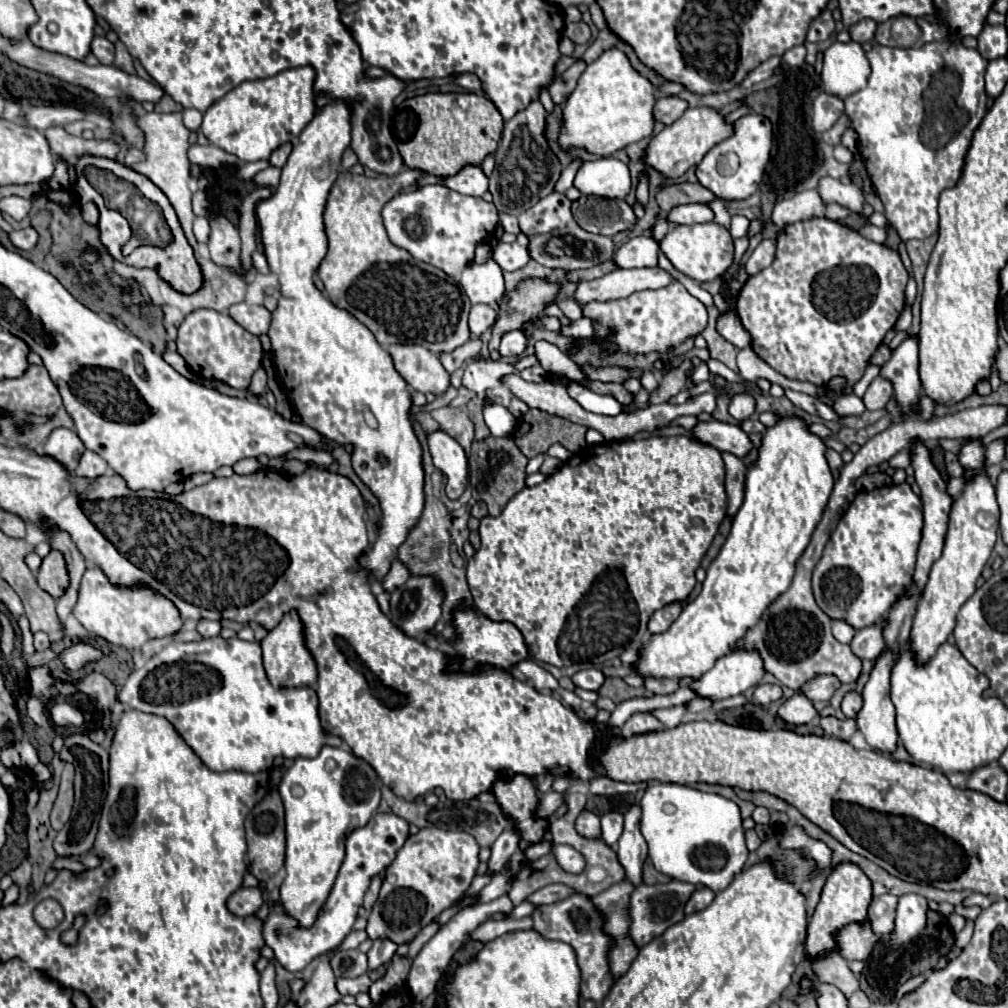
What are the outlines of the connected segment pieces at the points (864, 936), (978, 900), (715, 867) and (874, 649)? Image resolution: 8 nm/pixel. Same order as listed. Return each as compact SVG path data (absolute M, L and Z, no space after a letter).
M866 919L862 925L844 925L834 933L834 941L838 945L838 953L846 957L846 961L868 961L874 947L880 943L880 935L872 931L870 919Z
M970 893L968 897L966 897L966 901L962 901L962 905L964 907L972 907L972 905L980 905L982 909L984 907L988 907L992 901L990 901L990 897L986 897L986 895L982 895L982 893Z
M652 783L640 805L640 829L656 871L678 881L710 887L716 893L726 889L742 871L748 859L748 849L744 843L740 809L734 801L676 783Z
M884 621L878 625L872 625L872 627L864 627L864 629L858 629L850 647L852 647L852 653L860 659L870 659L874 661L882 649L884 649L884 639L882 639L882 629L884 629Z

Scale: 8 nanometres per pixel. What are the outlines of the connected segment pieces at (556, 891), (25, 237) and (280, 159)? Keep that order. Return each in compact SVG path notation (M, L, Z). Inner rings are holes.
M546 885L546 887L538 889L538 893L532 893L530 897L526 897L526 901L530 901L532 905L548 905L548 903L562 901L572 893L574 893L574 889L570 889L566 885Z
M26 227L26 229L20 229L20 231L10 231L8 237L14 243L14 247L24 249L24 251L32 249L38 243L38 233L34 231L34 227Z
M286 143L286 145L282 145L282 147L278 147L272 155L270 155L270 165L272 167L284 167L284 163L286 163L286 159L288 159L288 155L290 155L290 151L292 151L292 145L290 143Z

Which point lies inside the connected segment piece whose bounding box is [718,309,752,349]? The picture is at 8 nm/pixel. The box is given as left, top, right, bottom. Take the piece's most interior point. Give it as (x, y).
(729, 325)

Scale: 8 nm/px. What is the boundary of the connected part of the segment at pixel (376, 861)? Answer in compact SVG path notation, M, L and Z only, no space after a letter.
M376 813L374 817L370 817L370 821L364 827L354 829L348 835L346 859L340 867L340 873L330 891L330 897L328 897L326 905L322 907L322 913L316 919L312 929L300 929L298 923L292 917L288 917L286 913L272 911L268 915L268 919L264 921L264 941L268 947L274 949L276 961L284 969L288 969L292 973L302 971L316 955L330 951L344 941L344 937L352 931L358 909L362 905L362 897L364 897L366 889L370 887L372 877L380 875L394 861L398 849L406 841L406 837L408 837L408 823L402 817L390 815L390 813Z

